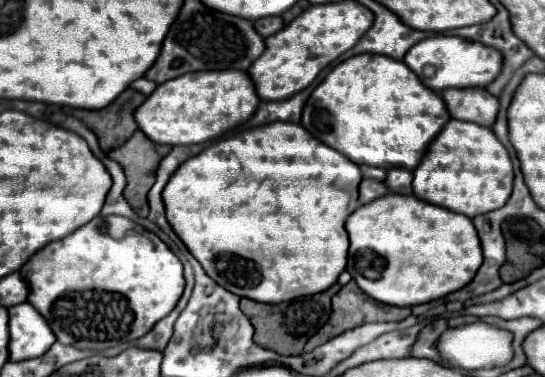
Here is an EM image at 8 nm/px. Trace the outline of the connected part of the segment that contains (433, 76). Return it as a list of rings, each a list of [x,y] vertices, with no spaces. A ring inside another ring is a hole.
[[[436,35],[416,43],[406,55],[404,63],[428,85],[432,91],[448,87],[486,87],[500,73],[502,55],[492,47],[482,47],[476,41],[466,41],[452,35]]]

